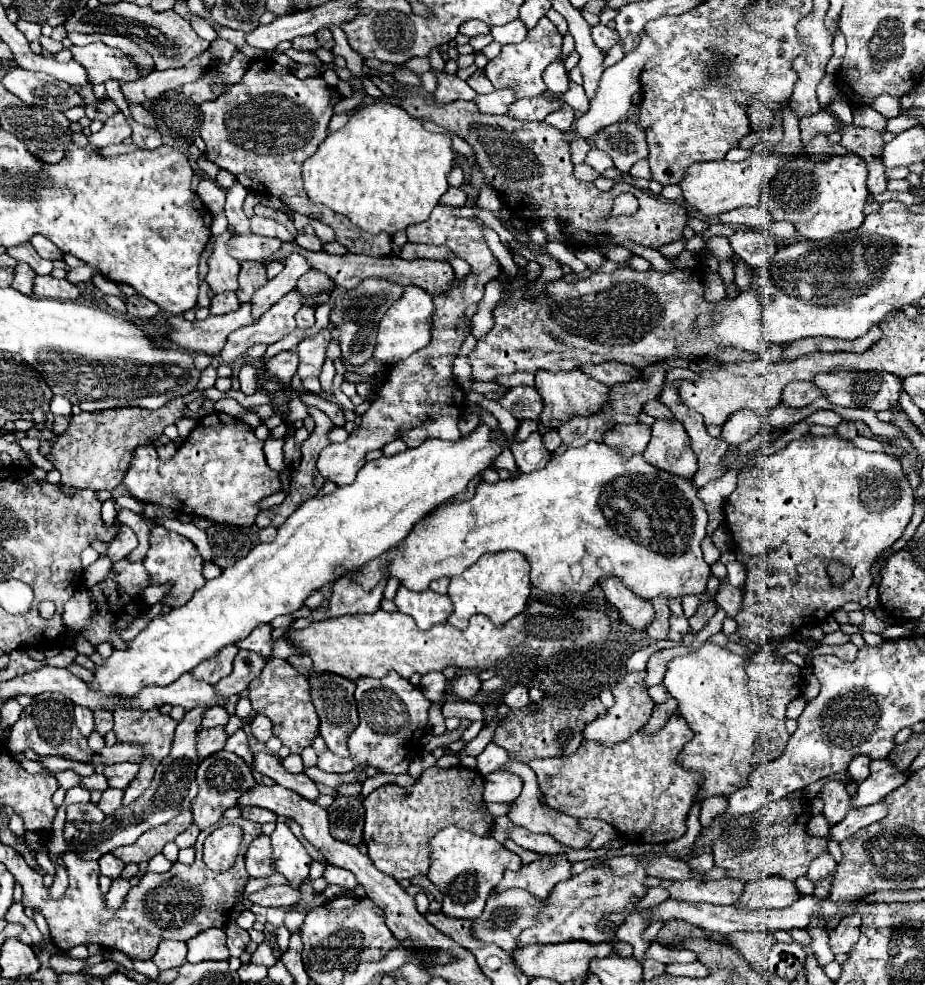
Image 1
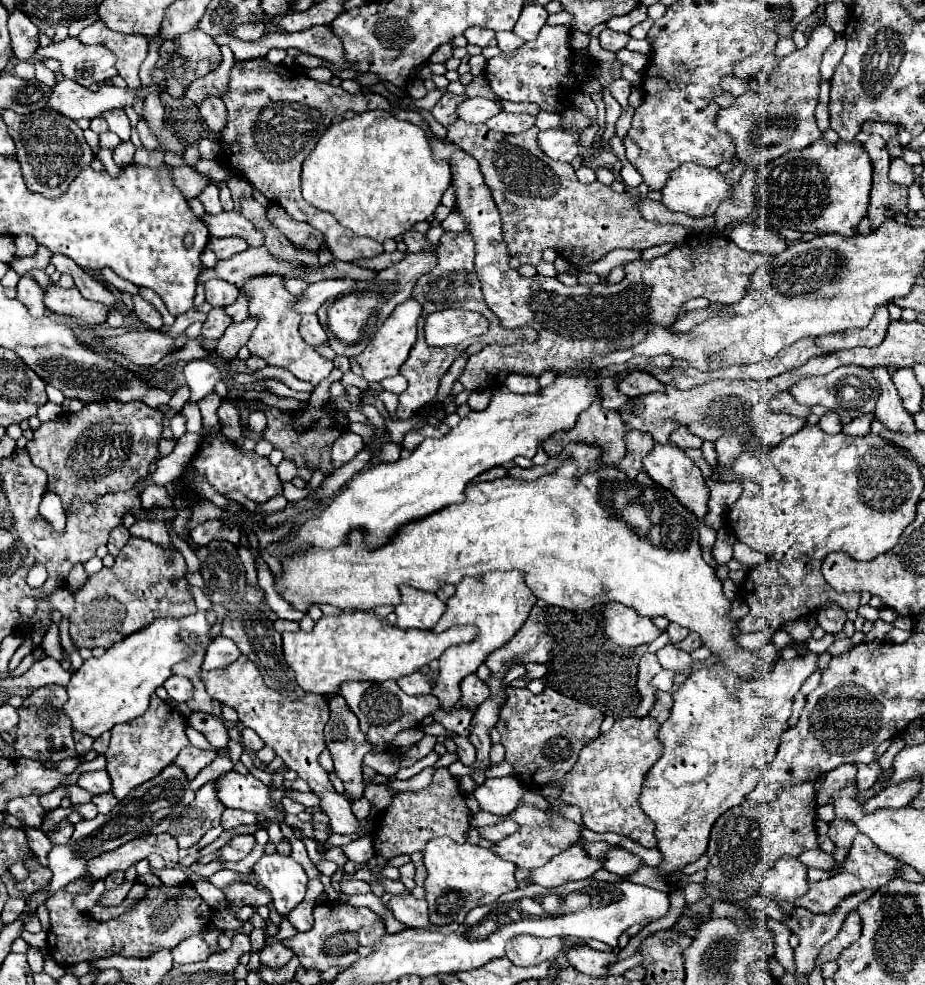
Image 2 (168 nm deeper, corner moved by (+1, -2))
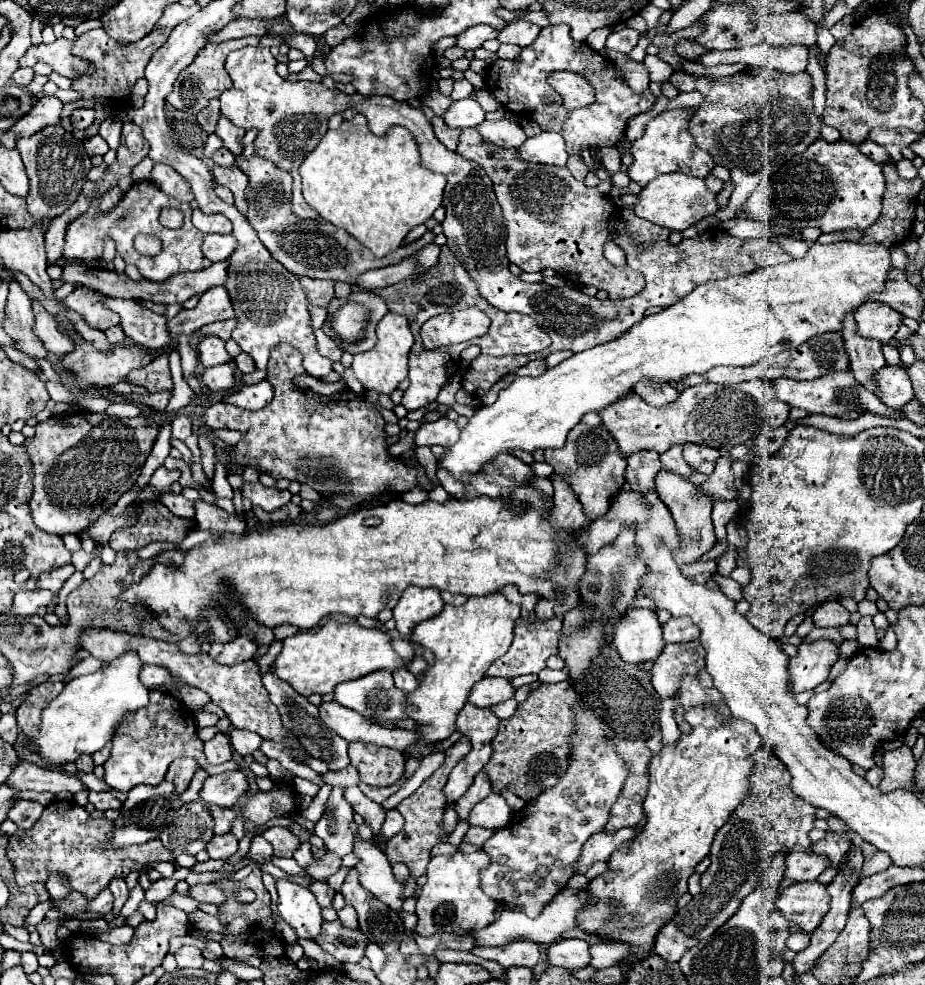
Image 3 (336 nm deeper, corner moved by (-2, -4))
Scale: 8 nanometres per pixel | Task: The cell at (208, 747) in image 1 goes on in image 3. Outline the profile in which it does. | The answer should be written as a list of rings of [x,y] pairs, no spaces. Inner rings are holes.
[[[180,758],[180,760],[174,760],[174,764],[168,768],[166,780],[174,782],[176,792],[182,794],[190,786],[190,780],[196,770],[198,770],[198,762],[194,758]]]

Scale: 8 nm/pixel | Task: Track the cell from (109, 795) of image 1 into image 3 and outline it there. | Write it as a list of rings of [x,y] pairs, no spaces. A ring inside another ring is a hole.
[[[90,792],[90,802],[96,810],[118,810],[120,800],[112,792]]]

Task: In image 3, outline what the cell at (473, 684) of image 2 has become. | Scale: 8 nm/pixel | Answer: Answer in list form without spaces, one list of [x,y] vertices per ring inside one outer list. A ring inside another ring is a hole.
[[[482,678],[470,694],[470,702],[480,708],[490,708],[494,704],[500,704],[508,698],[514,698],[516,688],[510,680],[504,678]]]

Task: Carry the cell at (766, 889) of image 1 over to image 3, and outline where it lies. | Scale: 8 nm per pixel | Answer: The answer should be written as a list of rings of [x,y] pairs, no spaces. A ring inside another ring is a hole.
[[[792,848],[786,856],[786,876],[798,882],[816,880],[828,868],[828,860],[824,856],[816,856],[812,850]]]

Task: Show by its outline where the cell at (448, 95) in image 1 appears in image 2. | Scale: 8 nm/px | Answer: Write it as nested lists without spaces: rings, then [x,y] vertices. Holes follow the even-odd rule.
[[[443,92],[441,100],[433,106],[431,114],[435,116],[435,120],[443,126],[449,126],[451,122],[457,120],[457,106],[465,100],[465,96],[457,96],[457,94],[451,94],[451,92]]]

